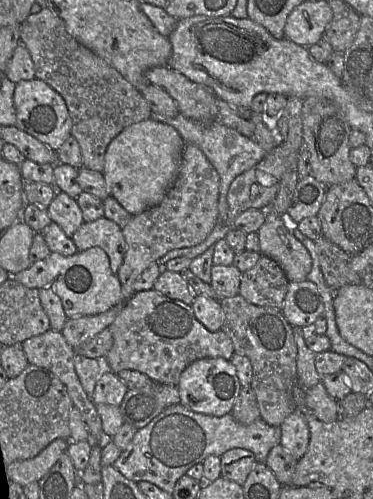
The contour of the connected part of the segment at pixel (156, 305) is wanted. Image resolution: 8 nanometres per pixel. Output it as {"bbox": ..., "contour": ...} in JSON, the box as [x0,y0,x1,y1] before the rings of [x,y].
{"bbox":[105,290,235,386],"contour":[[[151,290],[135,292],[125,301],[124,308],[109,326],[113,346],[105,357],[110,371],[117,374],[122,370],[133,370],[147,375],[157,383],[176,386],[181,373],[194,361],[203,358],[230,360],[235,353],[230,337],[220,331],[209,331],[195,316],[192,307],[182,301]]]}

